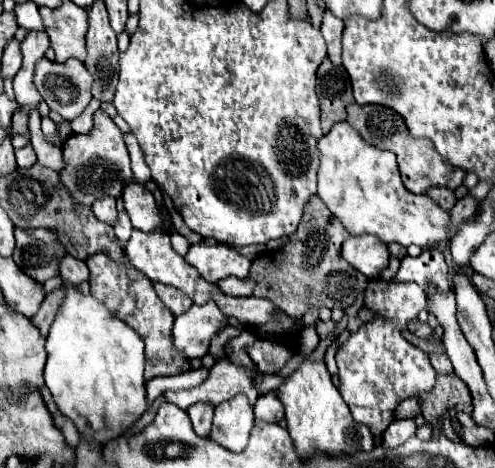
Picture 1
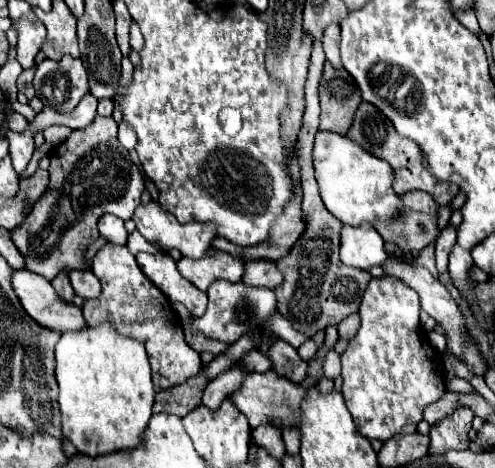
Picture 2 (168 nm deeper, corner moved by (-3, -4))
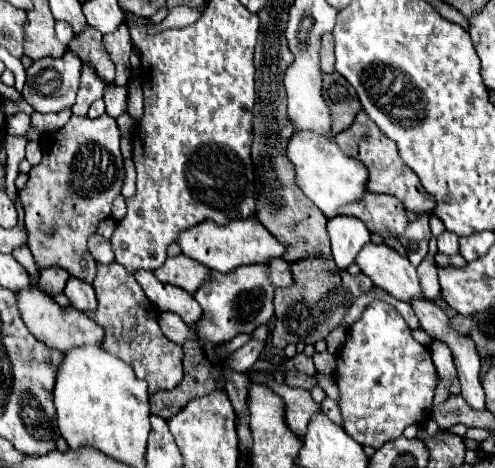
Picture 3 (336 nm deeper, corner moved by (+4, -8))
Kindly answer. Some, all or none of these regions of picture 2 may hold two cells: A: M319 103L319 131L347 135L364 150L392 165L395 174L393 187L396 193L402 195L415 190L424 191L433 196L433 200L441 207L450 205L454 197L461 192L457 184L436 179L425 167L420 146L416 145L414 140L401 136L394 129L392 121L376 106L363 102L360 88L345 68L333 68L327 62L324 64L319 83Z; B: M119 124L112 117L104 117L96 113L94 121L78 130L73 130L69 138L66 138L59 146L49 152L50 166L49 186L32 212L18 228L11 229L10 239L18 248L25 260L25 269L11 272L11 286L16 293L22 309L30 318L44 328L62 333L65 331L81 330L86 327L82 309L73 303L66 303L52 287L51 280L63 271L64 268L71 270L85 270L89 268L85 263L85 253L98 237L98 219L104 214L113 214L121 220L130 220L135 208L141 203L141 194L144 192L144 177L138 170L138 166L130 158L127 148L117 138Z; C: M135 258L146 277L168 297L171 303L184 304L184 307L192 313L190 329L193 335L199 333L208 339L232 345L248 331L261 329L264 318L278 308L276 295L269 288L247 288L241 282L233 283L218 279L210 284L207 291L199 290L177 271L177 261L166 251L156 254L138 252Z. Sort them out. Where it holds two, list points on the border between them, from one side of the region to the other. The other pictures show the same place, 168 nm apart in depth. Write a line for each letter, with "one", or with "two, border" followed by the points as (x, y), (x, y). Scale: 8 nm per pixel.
A: two, border (362, 102), (355, 109), (347, 134)
B: two, border (25, 269), (33, 271), (50, 281)
C: two, border (207, 291), (205, 309), (200, 315), (192, 317)

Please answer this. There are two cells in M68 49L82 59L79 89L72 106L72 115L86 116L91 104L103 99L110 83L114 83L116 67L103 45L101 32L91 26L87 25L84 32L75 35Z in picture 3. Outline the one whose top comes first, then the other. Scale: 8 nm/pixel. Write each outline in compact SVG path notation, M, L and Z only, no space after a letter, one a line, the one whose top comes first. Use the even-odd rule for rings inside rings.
M87 25L84 32L78 33L70 41L68 49L79 56L79 59L90 63L103 81L114 83L116 67L103 45L102 34L97 29Z
M82 59L79 89L76 96L76 102L72 106L72 115L86 116L91 104L96 100L103 99L105 91L110 88L110 83L103 81L94 68Z

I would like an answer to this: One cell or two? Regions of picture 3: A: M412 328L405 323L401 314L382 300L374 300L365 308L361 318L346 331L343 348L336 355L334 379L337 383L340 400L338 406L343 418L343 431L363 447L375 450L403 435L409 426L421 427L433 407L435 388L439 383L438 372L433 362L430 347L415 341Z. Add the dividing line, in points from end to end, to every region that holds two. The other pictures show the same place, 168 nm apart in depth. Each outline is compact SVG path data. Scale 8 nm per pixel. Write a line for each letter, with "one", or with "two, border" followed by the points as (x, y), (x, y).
A: one

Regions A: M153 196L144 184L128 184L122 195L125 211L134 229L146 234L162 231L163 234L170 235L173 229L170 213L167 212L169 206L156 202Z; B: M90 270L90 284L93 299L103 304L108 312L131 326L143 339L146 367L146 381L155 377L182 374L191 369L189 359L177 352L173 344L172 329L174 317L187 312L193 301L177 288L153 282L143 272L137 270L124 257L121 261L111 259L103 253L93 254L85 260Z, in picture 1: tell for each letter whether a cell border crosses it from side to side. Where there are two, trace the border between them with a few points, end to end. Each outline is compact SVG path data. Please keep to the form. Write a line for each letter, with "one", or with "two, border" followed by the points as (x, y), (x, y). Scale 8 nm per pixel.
A: one
B: two, border (154, 283), (153, 287), (156, 295), (174, 316)

